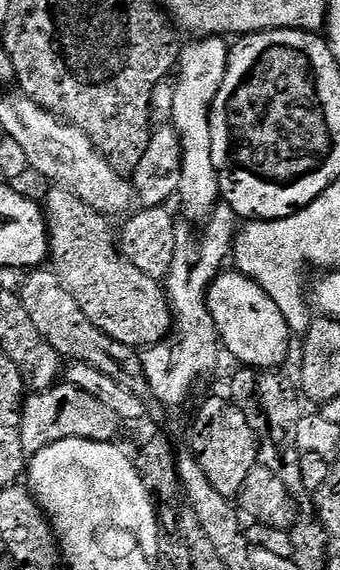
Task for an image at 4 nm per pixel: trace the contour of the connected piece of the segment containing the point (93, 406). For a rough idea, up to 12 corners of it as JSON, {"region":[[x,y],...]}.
{"region":[[67,382],[21,403],[21,445],[33,454],[80,438],[117,441],[120,421]]}

